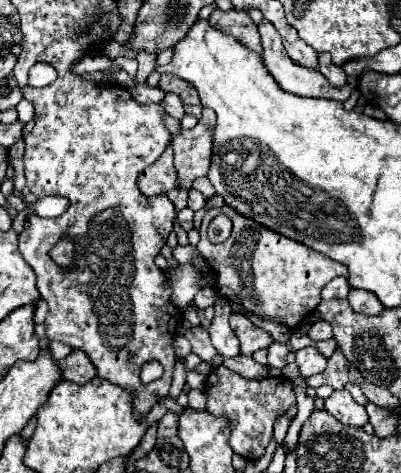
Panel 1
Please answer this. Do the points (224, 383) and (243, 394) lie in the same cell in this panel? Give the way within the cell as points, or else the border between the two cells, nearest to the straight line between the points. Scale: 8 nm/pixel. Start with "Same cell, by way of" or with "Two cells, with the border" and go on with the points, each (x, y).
Same cell, by way of (237, 385)

